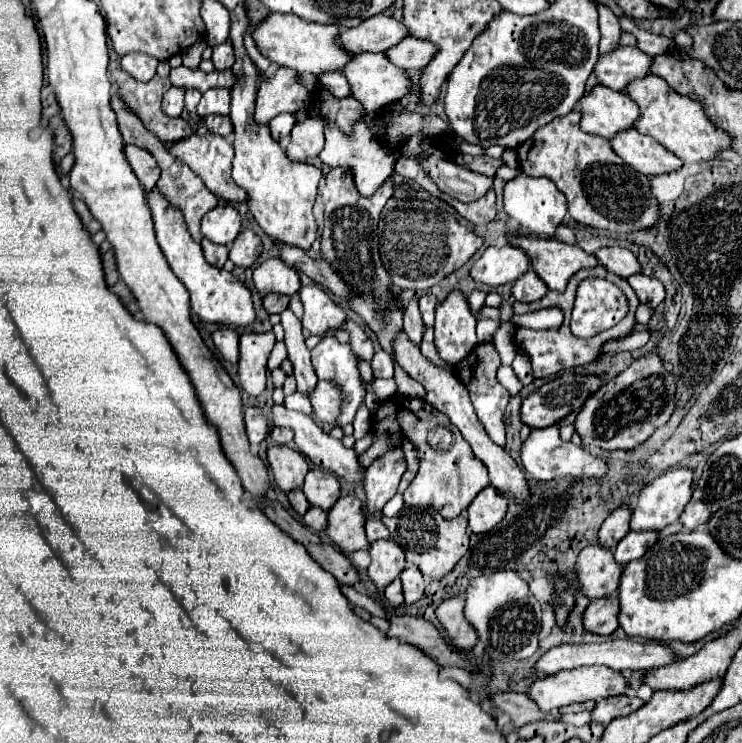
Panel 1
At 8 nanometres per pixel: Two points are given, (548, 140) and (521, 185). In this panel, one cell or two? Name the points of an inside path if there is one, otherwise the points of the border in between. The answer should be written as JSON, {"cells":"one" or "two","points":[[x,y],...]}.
{"cells":"two","points":[[520,170],[524,171],[525,175],[534,178],[544,177],[552,180],[558,187],[558,190],[566,196],[568,218]]}

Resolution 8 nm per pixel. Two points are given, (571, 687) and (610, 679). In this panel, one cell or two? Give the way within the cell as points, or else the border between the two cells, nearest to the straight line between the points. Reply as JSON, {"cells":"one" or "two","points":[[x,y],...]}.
{"cells":"one","points":[[590,682]]}

